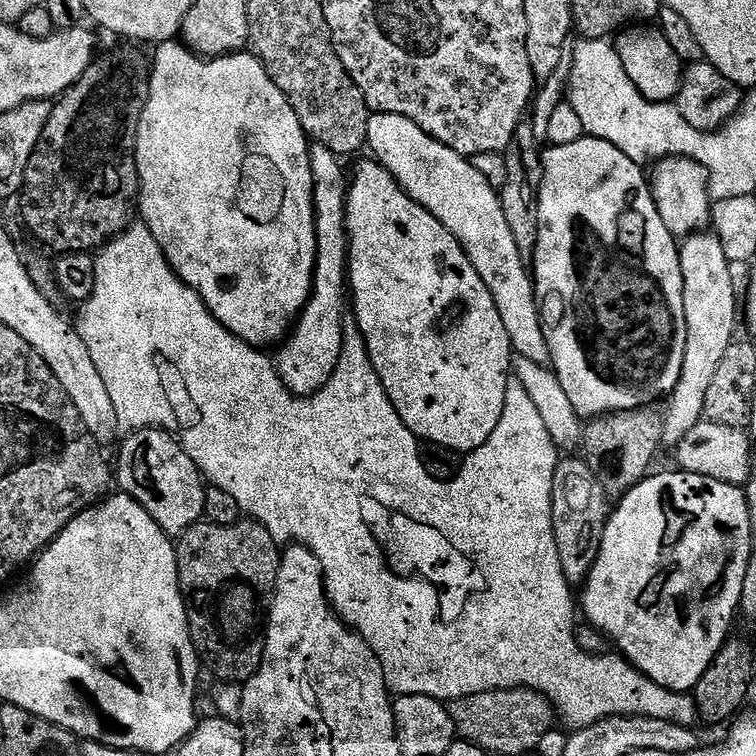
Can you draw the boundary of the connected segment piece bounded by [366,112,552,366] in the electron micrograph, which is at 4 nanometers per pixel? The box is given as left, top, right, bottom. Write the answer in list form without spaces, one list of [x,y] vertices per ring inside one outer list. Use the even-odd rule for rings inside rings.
[[[374,112],[369,115],[366,148],[402,186],[407,196],[430,210],[430,214],[454,234],[466,258],[470,258],[474,270],[478,270],[478,278],[486,282],[486,290],[490,290],[494,298],[502,326],[506,326],[506,334],[510,334],[513,353],[541,365],[551,365],[550,346],[546,346],[536,302],[535,281],[528,266],[522,262],[514,234],[507,225],[499,191],[474,168],[469,157],[430,138],[430,134],[414,126],[410,118],[398,114]]]

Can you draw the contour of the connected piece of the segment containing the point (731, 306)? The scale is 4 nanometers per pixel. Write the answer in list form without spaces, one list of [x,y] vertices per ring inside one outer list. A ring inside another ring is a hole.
[[[700,230],[687,237],[679,245],[680,265],[684,279],[684,301],[686,302],[686,358],[682,362],[682,374],[678,386],[667,397],[668,409],[663,409],[664,444],[675,446],[694,430],[704,419],[706,394],[710,391],[710,382],[718,371],[718,365],[726,350],[737,339],[736,299],[738,293],[730,278],[729,260],[722,242],[711,231]]]

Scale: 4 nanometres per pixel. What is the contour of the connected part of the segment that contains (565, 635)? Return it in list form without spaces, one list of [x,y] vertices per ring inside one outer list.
[[[143,222],[133,223],[121,236],[108,241],[99,249],[96,256],[94,294],[89,300],[83,301],[81,308],[84,309],[80,312],[78,331],[82,342],[86,342],[86,350],[90,350],[90,358],[94,358],[94,366],[98,366],[98,375],[110,394],[110,402],[114,402],[114,414],[118,414],[120,425],[128,430],[162,428],[173,433],[186,454],[190,454],[205,481],[211,487],[221,488],[227,494],[233,495],[241,513],[255,520],[257,524],[266,526],[266,530],[270,530],[270,538],[274,538],[276,544],[288,546],[295,542],[310,549],[324,571],[324,589],[328,592],[328,602],[332,605],[333,612],[353,632],[359,632],[361,638],[372,647],[384,671],[389,693],[396,696],[422,694],[435,700],[451,702],[463,696],[497,692],[503,688],[529,688],[541,692],[552,703],[559,719],[572,724],[573,729],[585,728],[606,719],[607,716],[662,718],[662,722],[674,722],[687,728],[692,728],[697,723],[695,695],[658,686],[658,682],[646,678],[646,674],[642,674],[619,654],[591,656],[580,649],[580,644],[576,641],[578,604],[577,601],[576,604],[572,601],[574,588],[562,570],[562,562],[558,562],[558,542],[554,542],[554,472],[560,465],[562,456],[551,440],[533,399],[518,379],[512,378],[508,381],[506,406],[494,434],[490,434],[488,441],[478,446],[478,450],[463,457],[464,465],[453,480],[435,480],[420,457],[421,441],[406,426],[406,422],[398,418],[398,410],[394,410],[394,402],[390,402],[382,386],[382,378],[378,378],[378,370],[374,370],[370,362],[370,354],[366,350],[360,328],[354,322],[344,325],[342,354],[330,382],[326,382],[322,390],[313,392],[311,396],[295,396],[282,382],[273,357],[264,356],[268,354],[242,342],[234,333],[226,330],[226,326],[222,326],[222,322],[218,322],[214,314],[210,314],[200,295],[189,284],[178,279],[166,254],[162,254],[162,246],[158,246],[158,238],[150,234]]]

